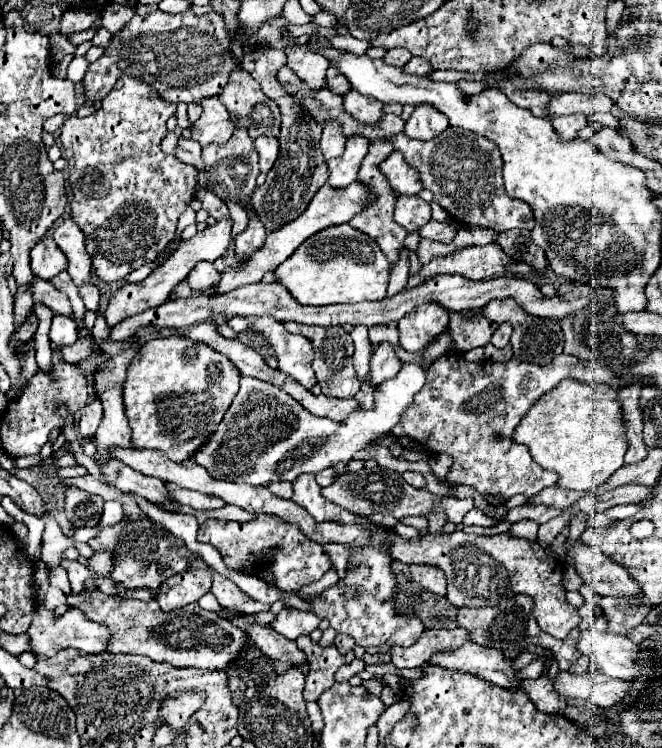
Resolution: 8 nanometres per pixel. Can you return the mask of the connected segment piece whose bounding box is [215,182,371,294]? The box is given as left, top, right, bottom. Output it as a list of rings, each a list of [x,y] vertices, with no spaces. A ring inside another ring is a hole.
[[[353,182],[349,188],[345,190],[335,190],[335,188],[327,188],[327,184],[323,188],[317,190],[317,194],[313,196],[313,200],[309,202],[307,210],[293,222],[285,224],[283,228],[277,228],[273,232],[267,234],[265,238],[265,244],[261,248],[257,248],[253,254],[249,254],[247,258],[243,258],[241,262],[237,262],[237,266],[221,272],[221,280],[219,284],[215,286],[215,292],[229,292],[233,288],[239,288],[239,286],[245,286],[245,284],[255,284],[255,282],[261,282],[263,274],[265,272],[271,272],[273,268],[277,268],[281,262],[287,260],[289,254],[293,254],[297,250],[297,246],[301,246],[303,240],[307,240],[309,236],[313,236],[313,232],[319,232],[323,228],[329,228],[329,226],[335,226],[335,224],[341,224],[341,222],[349,222],[357,212],[361,212],[361,208],[367,204],[367,200],[371,198],[369,190],[363,186],[363,184],[357,184]]]

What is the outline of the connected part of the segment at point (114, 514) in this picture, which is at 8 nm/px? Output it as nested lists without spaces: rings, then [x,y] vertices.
[[[109,500],[109,502],[105,502],[105,510],[103,510],[103,516],[101,516],[101,524],[99,526],[115,524],[121,518],[123,518],[123,506],[121,506],[121,502]]]

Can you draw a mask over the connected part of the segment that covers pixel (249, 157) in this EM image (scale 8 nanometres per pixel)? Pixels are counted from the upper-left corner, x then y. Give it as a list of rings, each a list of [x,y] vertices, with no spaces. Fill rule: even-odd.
[[[237,128],[225,144],[205,146],[201,158],[205,164],[205,178],[209,192],[219,196],[223,202],[237,202],[237,204],[249,202],[247,198],[251,198],[255,190],[255,178],[259,174],[259,164],[257,164],[259,160],[253,148],[253,140],[247,136],[245,128]]]

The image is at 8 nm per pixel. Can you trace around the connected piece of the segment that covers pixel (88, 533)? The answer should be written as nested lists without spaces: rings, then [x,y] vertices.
[[[80,527],[74,528],[73,539],[77,542],[88,542],[91,538],[94,538],[98,532],[98,528]]]

